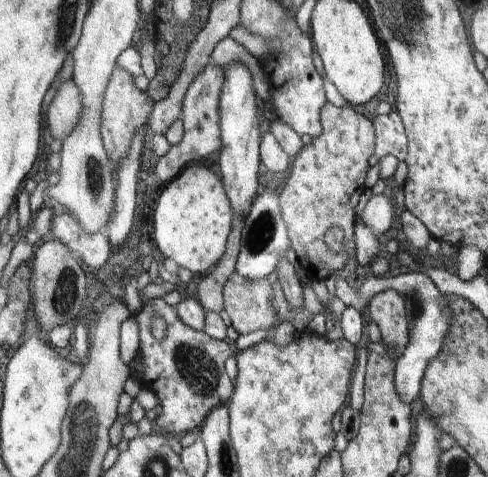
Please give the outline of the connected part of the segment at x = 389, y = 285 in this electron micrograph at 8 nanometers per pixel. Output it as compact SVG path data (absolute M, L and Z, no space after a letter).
M414 271L398 276L394 275L391 278L374 277L370 274L358 290L354 290L348 285L347 281L340 278L340 280L335 282L335 288L336 297L340 298L347 307L356 308L358 312L368 306L370 300L376 296L376 293L386 289L396 290L402 296L406 306L409 341L401 357L395 362L393 383L400 400L410 406L420 395L426 366L442 350L442 342L444 342L444 338L448 334L448 328L450 328L452 314L450 314L446 296L434 286L434 282L426 274Z

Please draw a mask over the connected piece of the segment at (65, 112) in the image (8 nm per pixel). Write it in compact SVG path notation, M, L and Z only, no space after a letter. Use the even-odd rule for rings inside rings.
M72 78L60 84L48 110L46 122L53 140L64 142L78 126L82 116L82 94Z

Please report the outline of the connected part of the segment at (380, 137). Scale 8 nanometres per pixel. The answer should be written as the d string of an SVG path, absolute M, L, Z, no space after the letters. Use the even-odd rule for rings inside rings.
M393 111L386 115L378 115L373 120L373 127L375 128L374 155L378 160L392 155L406 162L407 136L400 115Z

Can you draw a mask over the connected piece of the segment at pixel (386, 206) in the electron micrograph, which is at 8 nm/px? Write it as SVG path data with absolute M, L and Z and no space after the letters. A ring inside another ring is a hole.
M385 194L367 195L359 208L358 215L366 224L366 228L372 230L372 234L380 236L390 231L392 226L392 220L394 220L392 205Z

